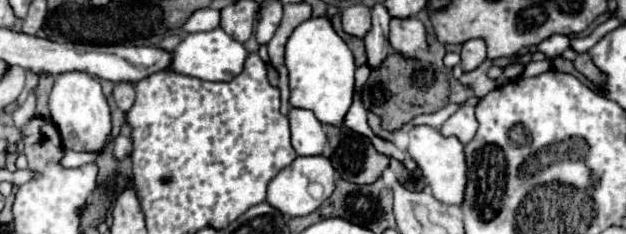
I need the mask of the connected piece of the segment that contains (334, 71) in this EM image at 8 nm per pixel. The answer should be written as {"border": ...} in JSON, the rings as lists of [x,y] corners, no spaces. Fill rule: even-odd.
{"border":[[[309,18],[295,28],[285,46],[285,66],[289,72],[289,106],[311,110],[321,124],[343,126],[345,114],[355,94],[355,60],[347,44],[337,36],[329,18]]]}

